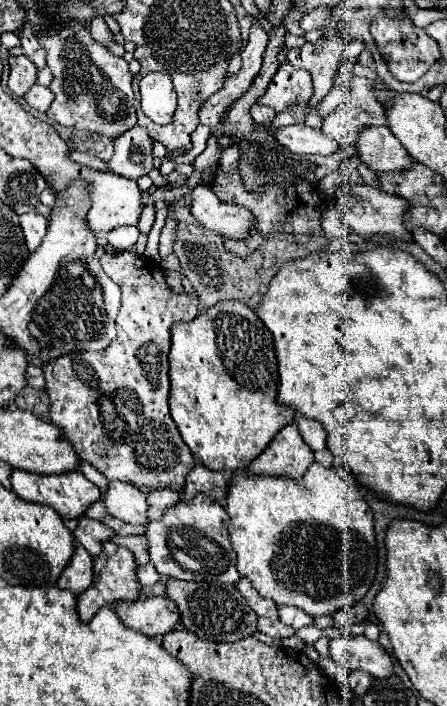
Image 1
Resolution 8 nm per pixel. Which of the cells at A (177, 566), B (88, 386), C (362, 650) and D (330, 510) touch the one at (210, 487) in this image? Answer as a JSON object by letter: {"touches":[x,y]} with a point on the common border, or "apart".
{"A":{"touches":[204,494]},"B":{"touches":[187,474]},"C":"apart","D":{"touches":[227,488]}}

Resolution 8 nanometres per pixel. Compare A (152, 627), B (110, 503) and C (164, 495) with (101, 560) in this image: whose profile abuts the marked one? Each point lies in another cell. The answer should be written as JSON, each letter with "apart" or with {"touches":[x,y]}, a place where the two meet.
{"A":{"touches":[126,600]},"B":"apart","C":"apart"}

